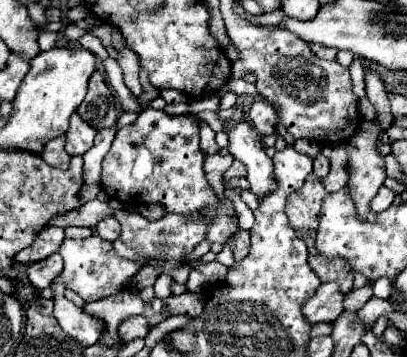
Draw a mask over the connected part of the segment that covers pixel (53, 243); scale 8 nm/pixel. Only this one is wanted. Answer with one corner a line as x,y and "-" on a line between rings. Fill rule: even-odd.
60,227
42,229
36,235
34,243
16,255
16,261
26,263
26,265
34,263
34,261
42,261
42,259
50,257
52,253
56,253
62,241
64,241
64,229
60,229

